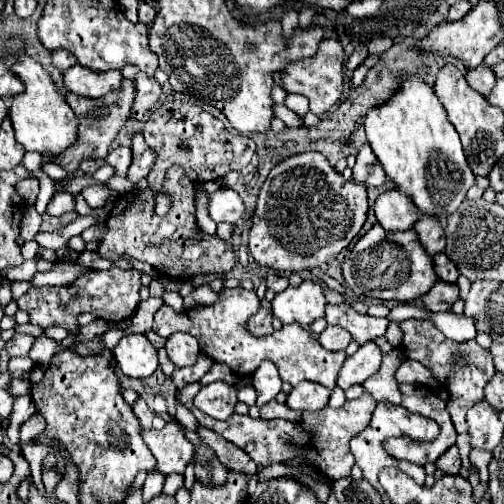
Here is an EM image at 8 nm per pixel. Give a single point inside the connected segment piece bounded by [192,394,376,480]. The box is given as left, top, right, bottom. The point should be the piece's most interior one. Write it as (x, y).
(323, 438)

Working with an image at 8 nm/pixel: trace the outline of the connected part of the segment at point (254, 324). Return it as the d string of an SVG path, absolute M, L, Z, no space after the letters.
M260 308L250 320L248 320L248 332L252 336L268 336L274 332L272 328L272 312L268 308Z

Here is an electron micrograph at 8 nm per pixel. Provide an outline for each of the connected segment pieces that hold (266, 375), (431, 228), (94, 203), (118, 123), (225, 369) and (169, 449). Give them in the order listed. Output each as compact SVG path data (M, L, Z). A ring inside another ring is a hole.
M264 360L260 364L260 368L252 374L252 384L254 384L256 392L258 392L258 402L256 402L258 406L262 406L262 404L270 402L272 398L276 398L276 394L282 388L282 380L278 376L278 370L268 360Z
M422 214L420 220L414 224L414 230L418 232L418 238L428 254L438 254L444 250L444 246L446 246L444 226L440 224L438 218L424 218L424 214Z
M106 184L88 186L88 188L84 188L84 190L82 190L82 196L86 198L86 202L88 202L88 206L90 206L92 210L102 208L102 206L104 206L104 202L106 202L112 194L114 194L114 192L112 192Z
M122 80L120 90L112 92L112 94L106 94L102 98L84 98L84 96L76 96L76 94L66 94L66 100L72 106L72 110L78 114L80 128L78 128L78 142L56 158L56 164L60 164L66 170L66 178L60 180L60 186L68 184L68 180L74 176L74 172L78 170L82 160L106 158L110 142L114 140L118 130L128 120L130 106L132 106L132 100L134 100L134 80Z
M214 362L212 370L200 380L200 384L210 384L210 382L214 382L214 380L224 380L224 382L228 382L228 384L234 384L234 382L236 382L236 374L232 372L232 368L230 368L228 364L224 364L224 362Z
M168 422L164 430L144 430L142 428L142 438L150 452L154 454L158 462L158 470L162 474L172 474L172 472L184 472L186 464L192 458L192 444L184 438L176 422Z

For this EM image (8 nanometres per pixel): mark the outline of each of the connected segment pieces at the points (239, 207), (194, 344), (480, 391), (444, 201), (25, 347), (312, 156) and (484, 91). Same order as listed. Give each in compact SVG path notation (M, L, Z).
M220 188L218 192L210 194L208 210L210 210L210 218L214 222L226 222L232 226L246 214L246 206L244 206L240 194L230 188Z
M174 332L166 338L166 350L176 366L192 366L200 354L198 340L186 332Z
M404 320L400 322L402 328L402 348L406 358L418 360L424 364L432 376L444 386L450 394L448 400L448 412L452 416L454 428L458 432L468 432L468 422L466 422L466 410L480 398L484 398L484 386L494 376L494 360L490 350L484 350L476 340L468 342L454 342L446 338L430 320Z
M404 74L396 94L368 110L364 126L384 172L396 182L398 190L412 196L420 212L442 216L458 210L466 190L476 182L476 176L468 166L456 128L448 122L448 114L444 114L444 106L428 82L416 74Z
M16 332L16 334L12 336L12 340L6 342L6 350L8 350L10 356L26 356L32 344L34 344L34 336Z
M318 152L296 154L276 164L264 180L252 218L248 248L258 264L274 270L300 272L328 266L358 236L366 214L368 196L362 184L344 180Z
M478 66L478 68L472 68L466 72L466 80L468 84L482 96L488 96L496 84L496 76L492 74L492 70L488 66Z

